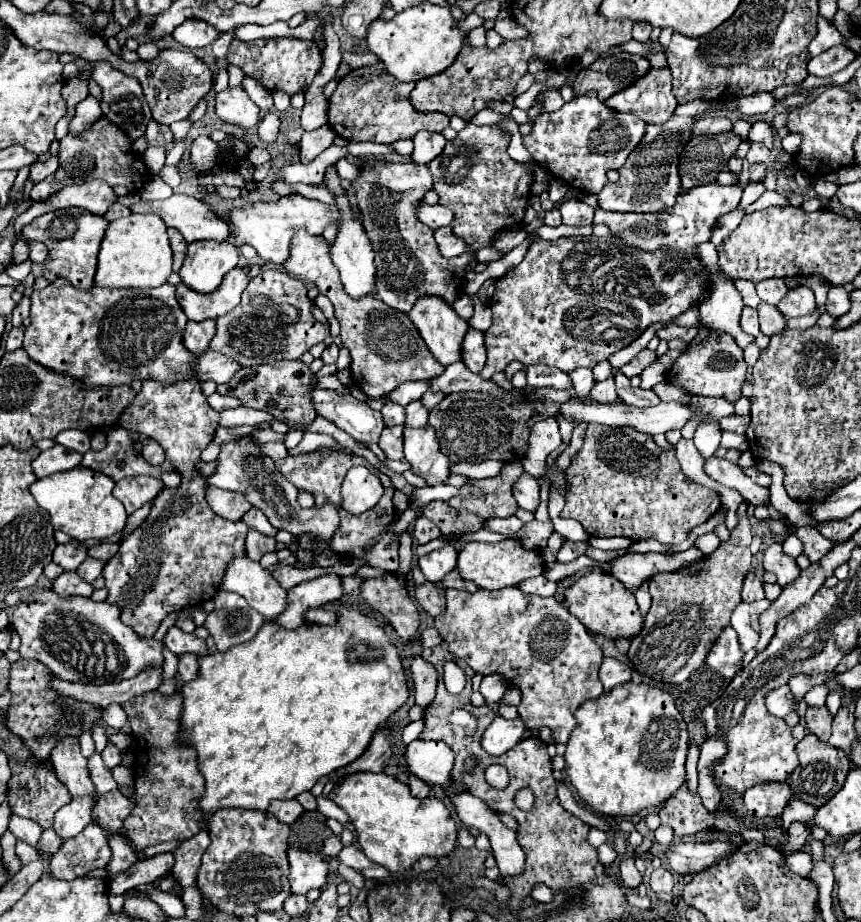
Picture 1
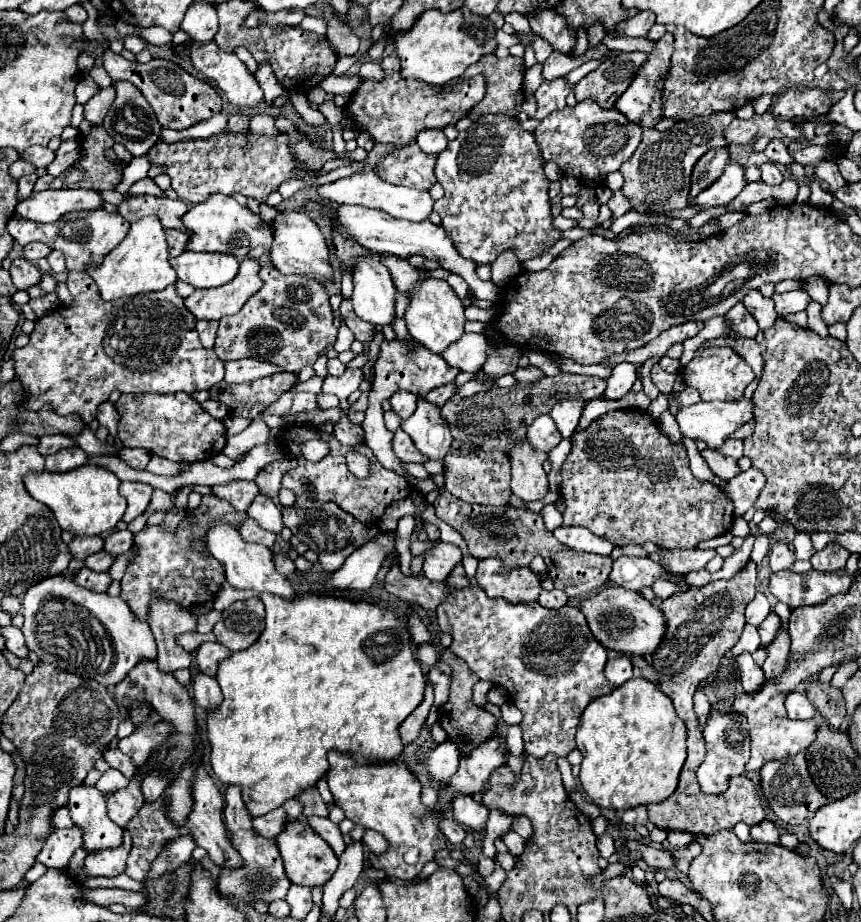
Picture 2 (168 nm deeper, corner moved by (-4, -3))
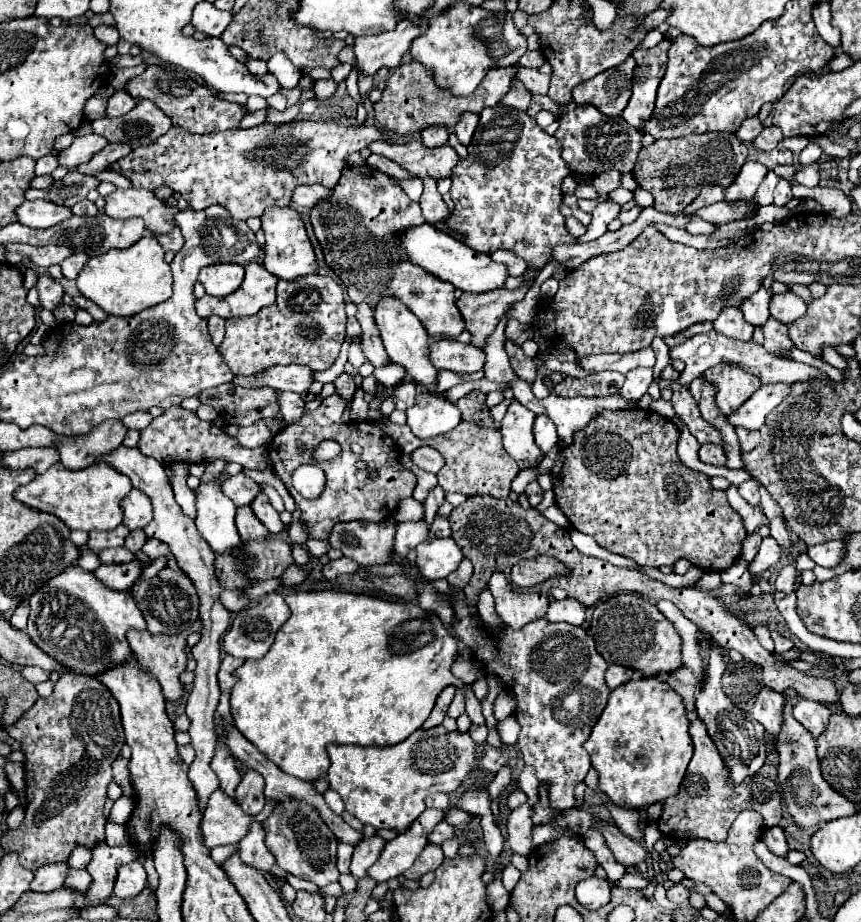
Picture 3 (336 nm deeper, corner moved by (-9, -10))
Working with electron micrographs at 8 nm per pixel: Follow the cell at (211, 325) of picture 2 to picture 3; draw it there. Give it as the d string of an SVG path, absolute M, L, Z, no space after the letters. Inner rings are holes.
M210 316L208 318L208 332L212 336L212 342L216 346L220 346L220 342L224 338L224 320L220 316Z

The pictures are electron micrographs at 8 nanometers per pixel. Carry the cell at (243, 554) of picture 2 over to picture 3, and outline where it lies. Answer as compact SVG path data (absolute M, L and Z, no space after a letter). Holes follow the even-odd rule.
M230 462L214 480L200 484L196 490L196 528L216 554L224 554L230 548L242 544L234 524L236 506L224 496L218 482L220 476L234 476L238 472L242 472L242 466Z

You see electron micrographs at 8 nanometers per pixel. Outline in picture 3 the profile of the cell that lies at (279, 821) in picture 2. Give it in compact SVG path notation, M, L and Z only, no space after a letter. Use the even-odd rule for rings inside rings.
M252 822L248 834L240 840L240 858L244 864L266 874L274 866L274 856L264 844L264 828L260 822Z

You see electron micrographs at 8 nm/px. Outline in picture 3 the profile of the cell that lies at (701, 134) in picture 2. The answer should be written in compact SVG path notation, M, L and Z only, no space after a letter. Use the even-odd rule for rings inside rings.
M706 132L676 140L654 140L648 148L642 148L634 168L636 182L652 192L658 212L682 214L684 208L700 194L704 186L728 188L738 176L742 164L748 158L748 146L734 134Z

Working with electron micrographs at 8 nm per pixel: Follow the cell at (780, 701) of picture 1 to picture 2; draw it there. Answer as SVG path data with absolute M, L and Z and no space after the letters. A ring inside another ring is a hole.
M791 691L785 699L785 709L789 719L811 719L815 715L815 707L801 691Z

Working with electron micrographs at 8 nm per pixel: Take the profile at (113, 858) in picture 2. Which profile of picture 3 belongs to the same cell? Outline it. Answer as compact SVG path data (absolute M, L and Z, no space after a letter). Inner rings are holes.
M138 860L120 866L114 886L114 894L118 898L134 898L144 888L146 888L146 870Z

